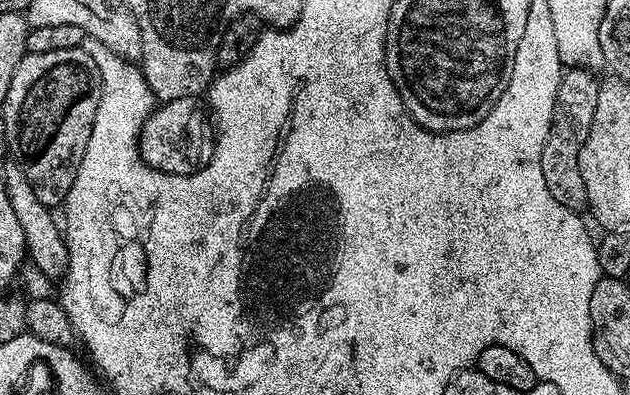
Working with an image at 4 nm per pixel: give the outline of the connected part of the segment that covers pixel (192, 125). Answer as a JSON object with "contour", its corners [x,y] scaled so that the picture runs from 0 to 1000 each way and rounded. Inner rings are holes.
{"contour":[[[295,243],[254,261],[227,314],[221,342],[221,397],[238,425],[267,435],[270,446],[305,446],[313,428],[332,413],[341,377],[338,304],[314,273],[311,246]]]}

